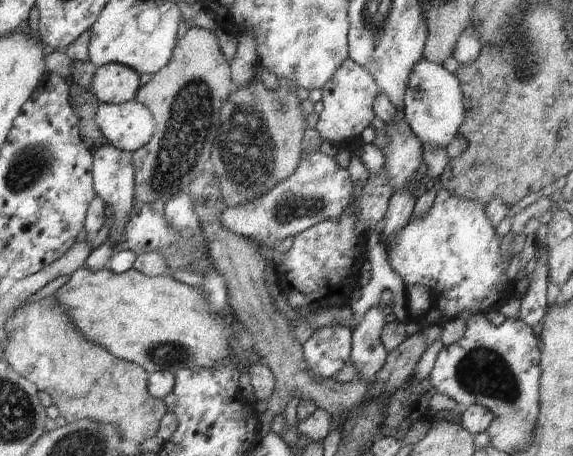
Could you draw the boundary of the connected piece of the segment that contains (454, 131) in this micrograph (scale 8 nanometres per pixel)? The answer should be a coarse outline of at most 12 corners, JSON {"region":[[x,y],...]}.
{"region":[[422,59],[403,117],[422,144],[446,149],[465,120],[461,84]]}

